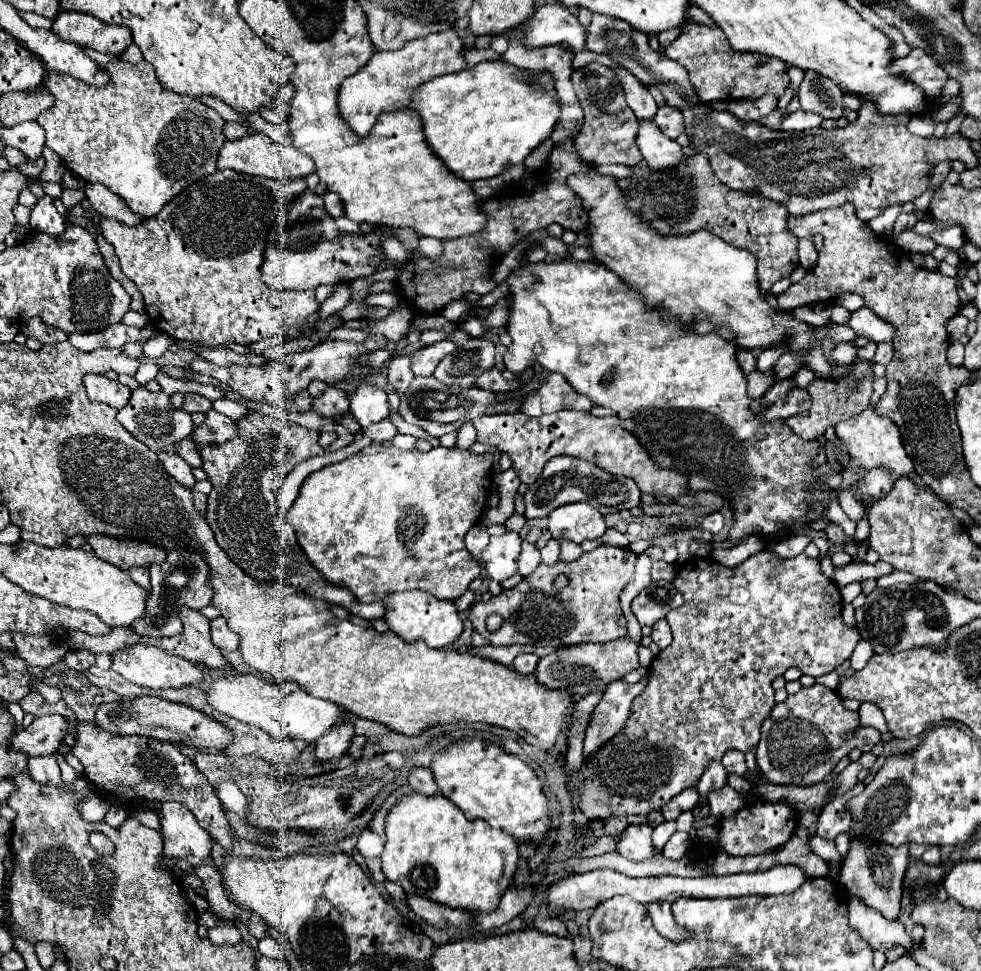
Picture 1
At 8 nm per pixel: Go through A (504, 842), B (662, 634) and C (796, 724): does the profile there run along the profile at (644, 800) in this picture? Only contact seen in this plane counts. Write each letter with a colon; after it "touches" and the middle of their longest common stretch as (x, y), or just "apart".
A: apart
B: touches (671, 633)
C: touches (761, 726)

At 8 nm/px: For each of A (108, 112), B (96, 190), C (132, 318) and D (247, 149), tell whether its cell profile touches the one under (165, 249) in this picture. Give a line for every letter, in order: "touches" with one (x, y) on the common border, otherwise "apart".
A: touches (177, 194)
B: touches (122, 222)
C: touches (147, 315)
D: touches (243, 172)

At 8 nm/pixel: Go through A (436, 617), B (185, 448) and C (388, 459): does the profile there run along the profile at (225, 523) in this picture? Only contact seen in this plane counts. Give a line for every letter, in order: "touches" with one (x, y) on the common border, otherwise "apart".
A: touches (386, 609)
B: touches (199, 457)
C: touches (321, 572)

